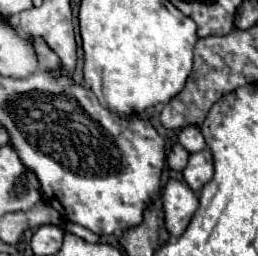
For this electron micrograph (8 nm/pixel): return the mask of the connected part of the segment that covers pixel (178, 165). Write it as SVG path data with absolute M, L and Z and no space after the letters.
M175 143L167 155L167 165L173 169L173 171L183 171L185 165L187 165L187 159L189 159L189 153L179 145Z

